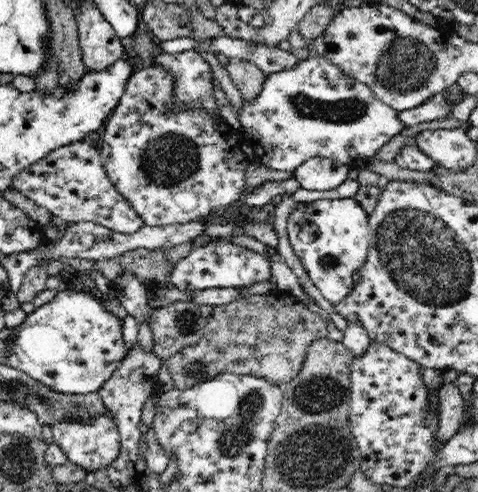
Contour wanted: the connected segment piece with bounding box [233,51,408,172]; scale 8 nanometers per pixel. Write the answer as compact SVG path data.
M311 51L308 58L298 61L292 68L282 69L280 72L267 74L259 94L251 100L251 103L245 102L245 100L243 100L243 102L244 104L240 110L236 110L234 107L233 109L237 114L240 126L243 128L244 132L246 132L250 142L259 152L258 162L267 166L267 168L270 168L271 170L280 170L281 172L294 172L296 171L296 168L299 168L300 164L304 164L305 160L314 157L334 159L345 165L351 164L354 160L358 160L358 158L375 158L375 154L378 152L379 148L382 148L382 146L384 146L384 144L386 144L386 142L388 142L392 137L396 136L396 134L408 127L399 119L399 112L395 108L392 108L391 106L388 106L388 104L382 102L382 100L376 98L374 91L372 91L368 85L353 79L350 75L345 75L341 70L339 70L339 68L333 66L332 63L327 62L327 60L321 58L320 55L313 51Z

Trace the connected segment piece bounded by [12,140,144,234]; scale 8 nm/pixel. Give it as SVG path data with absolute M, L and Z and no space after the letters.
M86 141L72 142L53 149L48 156L24 168L12 180L12 188L50 211L63 226L78 222L101 224L113 232L132 234L144 226L143 218L127 198L112 185L101 154Z

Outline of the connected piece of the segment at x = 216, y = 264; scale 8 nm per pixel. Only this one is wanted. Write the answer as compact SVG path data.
M212 240L206 246L194 248L190 254L174 263L169 270L167 286L180 290L206 290L209 288L250 287L255 282L272 282L271 266L267 256L246 251L226 240Z

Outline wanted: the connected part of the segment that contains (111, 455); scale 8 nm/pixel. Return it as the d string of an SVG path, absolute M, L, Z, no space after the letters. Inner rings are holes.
M106 410L104 416L94 418L94 422L90 422L90 424L62 422L54 424L51 430L54 442L58 443L62 451L67 455L69 464L76 466L79 470L84 470L86 473L106 470L120 454L121 440L118 427L116 427L116 421L114 421L112 413L108 410Z

